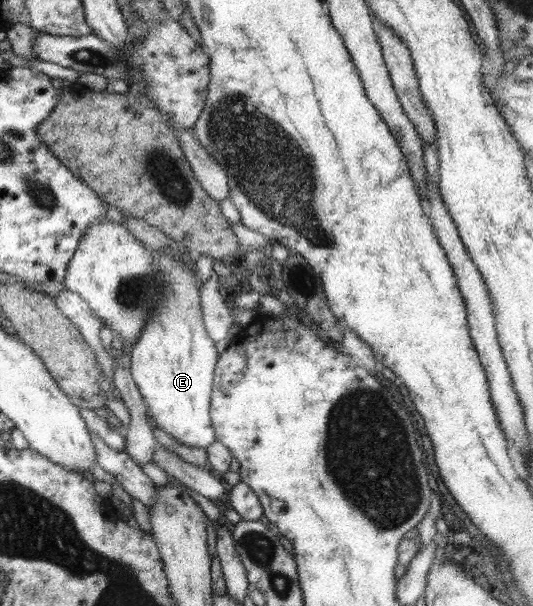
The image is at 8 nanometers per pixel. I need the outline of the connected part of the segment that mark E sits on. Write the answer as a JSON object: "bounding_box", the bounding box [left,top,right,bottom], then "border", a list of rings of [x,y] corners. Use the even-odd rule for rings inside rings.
{"bounding_box":[130,251,219,449],"border":[[[165,251],[152,254],[154,265],[164,280],[164,291],[158,298],[152,313],[146,318],[138,339],[130,350],[130,372],[145,399],[148,414],[168,435],[184,445],[206,449],[217,441],[210,419],[210,400],[214,383],[214,371],[219,352],[215,341],[209,336],[204,325],[204,314],[200,295],[201,283],[188,271],[175,255]]]}

